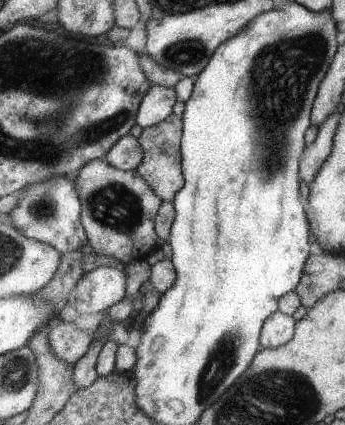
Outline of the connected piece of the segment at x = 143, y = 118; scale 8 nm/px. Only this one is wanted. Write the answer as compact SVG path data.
M152 85L147 89L140 104L136 125L141 129L148 129L150 126L160 123L172 113L172 107L176 101L177 97L172 88Z

